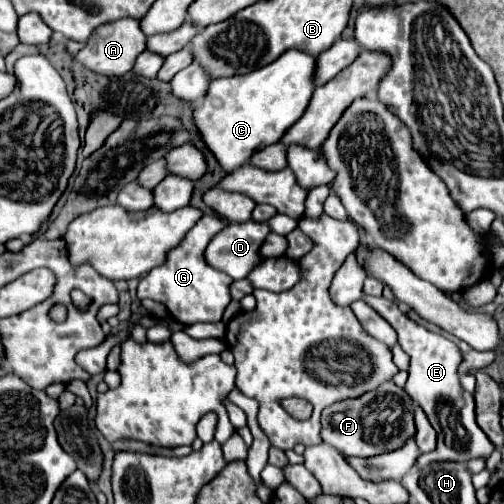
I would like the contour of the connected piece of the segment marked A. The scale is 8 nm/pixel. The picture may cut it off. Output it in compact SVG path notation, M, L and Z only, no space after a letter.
M127 17L127 19L119 19L119 21L113 21L113 23L107 23L99 29L95 29L95 35L91 35L85 49L81 49L73 57L75 57L75 61L83 63L87 69L111 77L111 75L125 75L127 71L131 71L135 65L135 59L145 49L147 49L147 37L141 31L139 19Z

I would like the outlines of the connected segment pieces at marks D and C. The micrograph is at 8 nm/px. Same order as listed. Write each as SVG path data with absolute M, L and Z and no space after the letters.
M229 223L211 239L205 259L211 267L227 273L235 281L245 279L263 261L261 245L269 233L269 223Z
M287 49L277 61L247 75L221 77L211 81L207 99L195 109L195 123L207 147L225 171L233 171L267 145L279 143L285 131L301 119L315 91L317 57Z

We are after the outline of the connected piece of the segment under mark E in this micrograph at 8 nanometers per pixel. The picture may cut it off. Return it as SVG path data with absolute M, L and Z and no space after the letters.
M365 297L367 305L371 305L399 335L399 345L409 355L409 379L405 383L405 391L413 401L419 403L419 407L429 417L429 423L437 431L437 447L429 453L423 453L417 463L433 463L443 459L455 459L459 463L465 463L473 457L489 457L493 453L493 443L483 435L479 425L475 423L475 401L473 395L467 393L461 383L457 369L463 361L461 349L447 337L433 333L413 319L409 319L395 301L391 299L377 299L377 297Z

